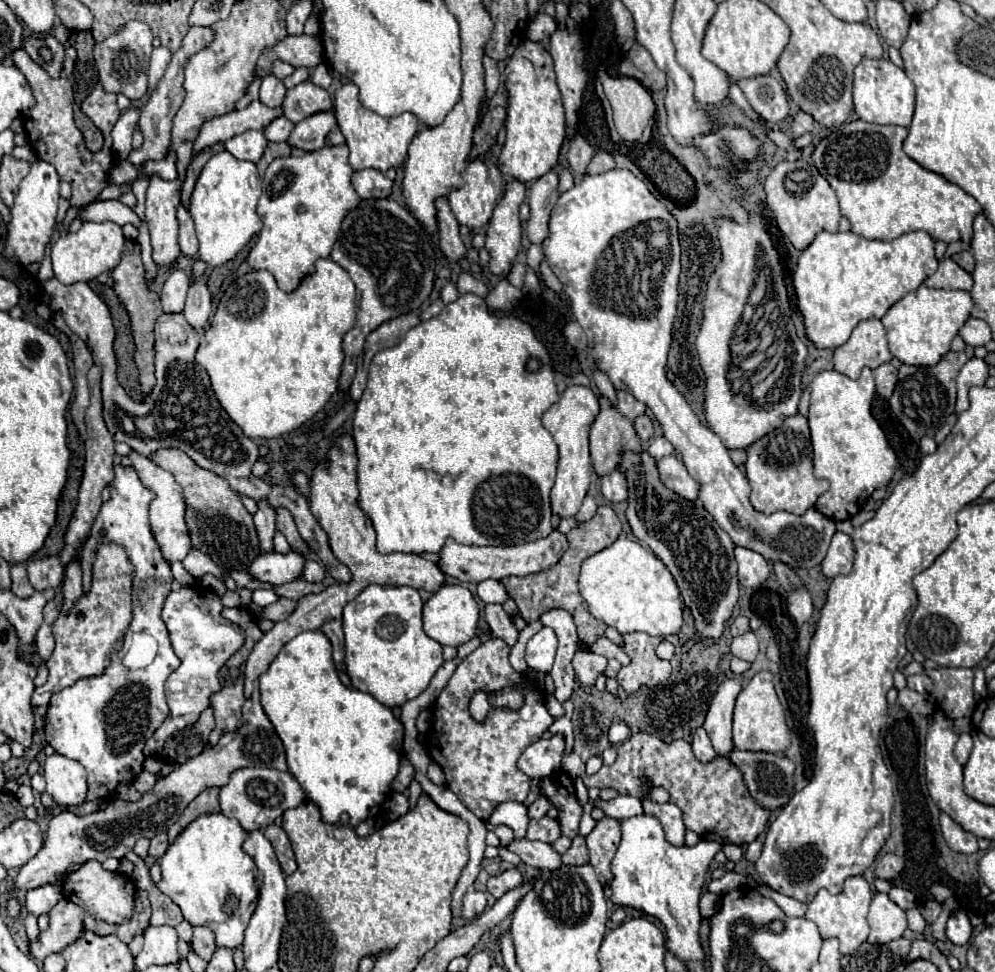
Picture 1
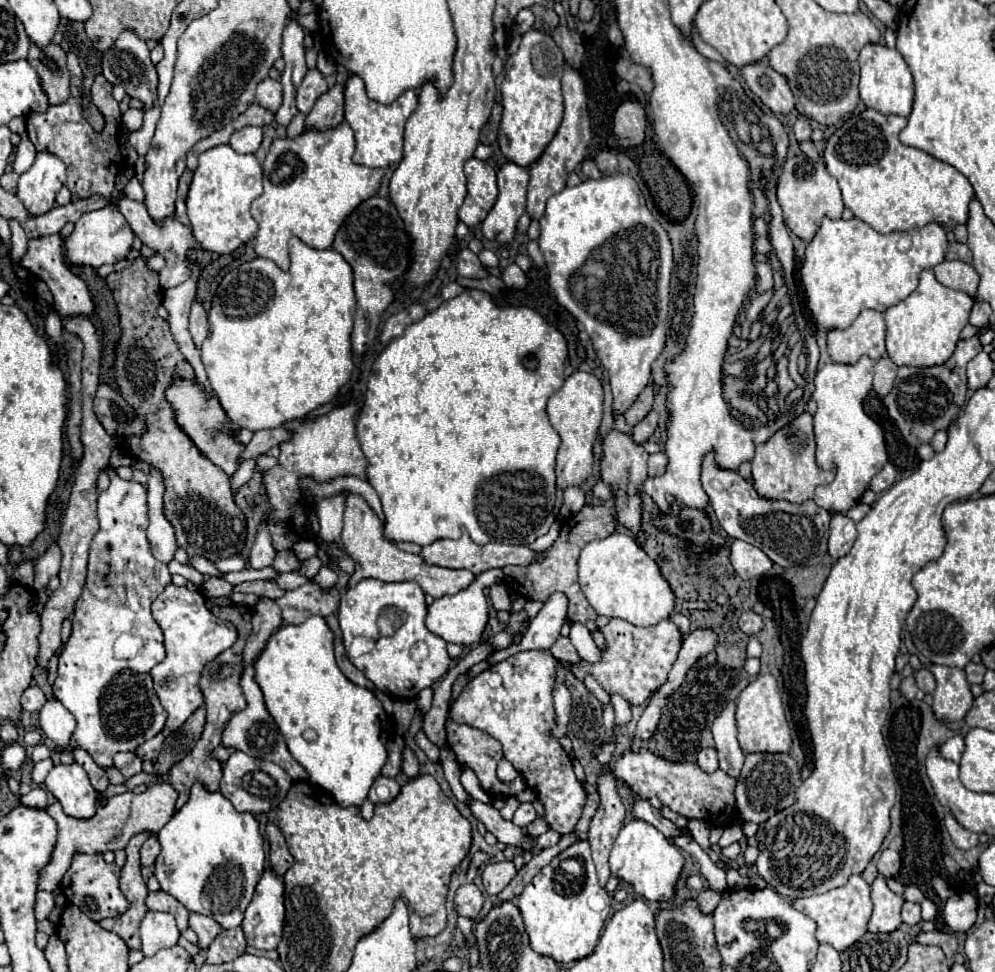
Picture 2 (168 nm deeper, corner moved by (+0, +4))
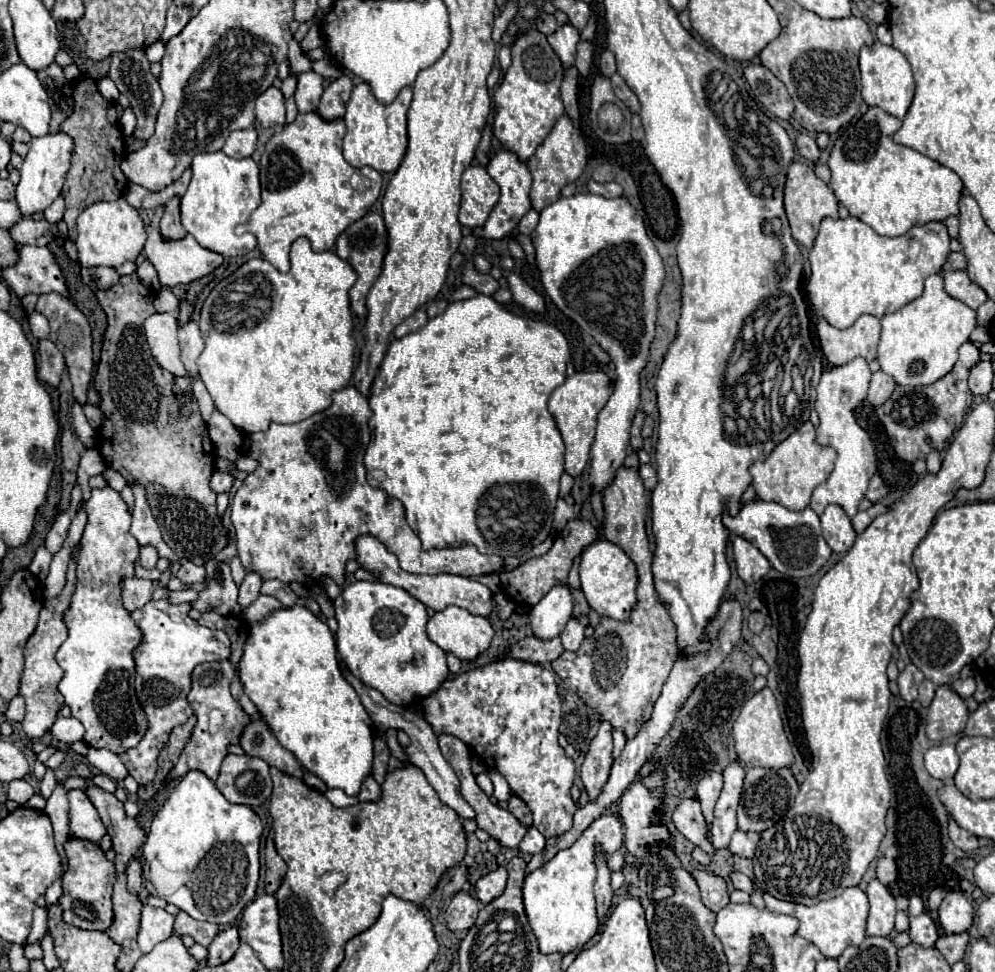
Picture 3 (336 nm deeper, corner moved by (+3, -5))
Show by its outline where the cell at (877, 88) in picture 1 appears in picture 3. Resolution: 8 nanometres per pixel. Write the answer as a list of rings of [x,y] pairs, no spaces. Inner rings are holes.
[[[875,40],[873,46],[861,48],[859,68],[861,68],[861,94],[867,106],[877,106],[887,114],[903,120],[915,92],[915,82],[913,82],[913,74],[907,58],[893,46],[885,46],[879,40]]]

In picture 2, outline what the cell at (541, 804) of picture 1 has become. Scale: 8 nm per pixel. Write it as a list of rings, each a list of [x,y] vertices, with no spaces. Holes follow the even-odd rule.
[[[520,803],[520,807],[516,809],[516,813],[512,817],[512,823],[518,825],[518,827],[526,827],[534,819],[536,819],[536,811],[534,811],[532,803]]]

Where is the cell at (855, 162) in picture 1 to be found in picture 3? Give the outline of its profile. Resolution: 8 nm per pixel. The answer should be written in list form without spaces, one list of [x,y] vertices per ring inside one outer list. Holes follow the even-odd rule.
[[[869,108],[849,128],[849,134],[839,136],[829,158],[829,168],[831,168],[829,186],[835,192],[835,198],[849,210],[851,216],[871,226],[879,236],[889,236],[889,238],[903,236],[913,226],[921,226],[927,222],[943,222],[949,216],[959,216],[959,198],[963,194],[963,182],[953,170],[907,146],[897,146],[893,142],[893,134],[899,128],[901,120],[889,116],[881,108]]]

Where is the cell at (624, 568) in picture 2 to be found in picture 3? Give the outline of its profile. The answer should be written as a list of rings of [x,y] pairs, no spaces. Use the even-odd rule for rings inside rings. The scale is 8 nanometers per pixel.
[[[597,540],[589,544],[583,554],[581,554],[581,564],[579,564],[579,580],[581,580],[581,590],[585,592],[585,598],[589,606],[599,614],[607,616],[619,622],[627,622],[631,616],[631,610],[635,608],[637,602],[637,568],[631,562],[631,558],[613,542],[609,540]]]

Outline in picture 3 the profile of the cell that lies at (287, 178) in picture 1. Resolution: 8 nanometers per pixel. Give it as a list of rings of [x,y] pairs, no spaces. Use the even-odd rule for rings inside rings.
[[[317,112],[299,114],[297,120],[275,132],[261,156],[261,204],[251,214],[247,230],[257,236],[261,256],[279,272],[289,270],[289,248],[297,238],[307,238],[315,252],[327,252],[335,246],[337,236],[355,220],[371,210],[381,192],[381,174],[373,168],[351,168],[341,154],[341,140],[345,136],[343,120],[325,122]]]

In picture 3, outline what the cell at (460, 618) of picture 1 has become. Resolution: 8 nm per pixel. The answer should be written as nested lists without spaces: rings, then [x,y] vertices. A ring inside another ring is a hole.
[[[447,606],[429,618],[427,636],[445,652],[461,660],[473,660],[489,648],[493,628],[485,616],[471,614],[459,606]]]

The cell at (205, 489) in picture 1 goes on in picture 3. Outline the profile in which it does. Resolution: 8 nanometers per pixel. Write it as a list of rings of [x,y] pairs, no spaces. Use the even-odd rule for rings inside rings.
[[[137,274],[121,276],[111,290],[97,292],[109,322],[95,376],[95,388],[101,394],[99,408],[109,416],[109,424],[97,432],[99,452],[127,482],[141,482],[147,488],[147,500],[165,544],[181,560],[203,564],[229,544],[229,530],[217,514],[217,494],[209,486],[215,450],[195,398],[191,396],[187,414],[179,418],[179,402],[171,390],[175,376],[163,370],[149,352],[143,322],[157,312],[151,296],[155,294],[141,284]],[[117,422],[125,422],[125,434],[119,440]]]

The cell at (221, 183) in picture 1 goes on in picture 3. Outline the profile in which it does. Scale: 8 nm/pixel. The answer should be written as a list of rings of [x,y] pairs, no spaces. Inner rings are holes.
[[[223,152],[197,154],[191,162],[193,178],[181,198],[181,222],[183,228],[207,250],[215,250],[223,258],[243,256],[257,248],[253,234],[237,234],[235,228],[245,224],[249,214],[261,204],[259,166],[251,158],[235,160]]]

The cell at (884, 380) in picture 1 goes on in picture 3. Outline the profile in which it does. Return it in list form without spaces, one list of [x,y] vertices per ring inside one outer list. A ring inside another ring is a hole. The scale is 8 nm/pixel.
[[[883,370],[875,372],[873,378],[871,378],[867,402],[869,402],[871,406],[881,406],[881,404],[893,394],[895,386],[897,386],[897,384],[895,384],[895,380],[893,380],[889,374],[885,374]]]

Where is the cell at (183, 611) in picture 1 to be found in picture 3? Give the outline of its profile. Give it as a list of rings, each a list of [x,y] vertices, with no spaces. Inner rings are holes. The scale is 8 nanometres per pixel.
[[[167,598],[149,600],[143,608],[131,612],[133,620],[143,632],[143,642],[135,650],[137,664],[137,680],[135,690],[137,698],[147,712],[149,730],[143,736],[137,748],[123,752],[119,758],[129,768],[129,774],[139,782],[147,784],[155,778],[157,772],[157,756],[161,748],[167,744],[169,734],[175,726],[181,726],[193,714],[187,694],[191,690],[191,672],[195,666],[211,660],[223,660],[229,656],[231,642],[223,630],[209,630],[201,626],[197,620],[189,618],[191,604],[171,604]]]

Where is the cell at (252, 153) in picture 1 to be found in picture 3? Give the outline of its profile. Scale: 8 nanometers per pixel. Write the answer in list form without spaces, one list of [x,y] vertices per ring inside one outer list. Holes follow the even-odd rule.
[[[247,128],[247,130],[235,130],[229,134],[223,152],[231,158],[247,158],[255,152],[255,144],[257,144],[257,132],[255,128]]]

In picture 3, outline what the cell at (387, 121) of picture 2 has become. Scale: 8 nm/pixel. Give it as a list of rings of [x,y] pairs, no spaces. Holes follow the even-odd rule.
[[[365,82],[357,84],[347,102],[347,136],[343,140],[343,156],[353,168],[371,166],[377,172],[395,172],[407,150],[407,110],[411,104],[411,88],[403,88],[389,106],[381,106]]]

